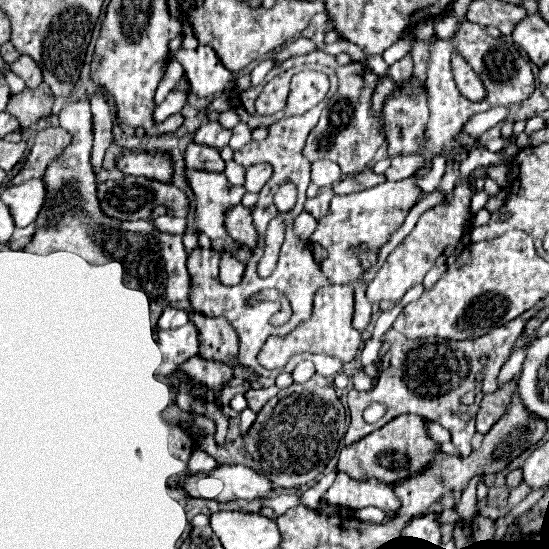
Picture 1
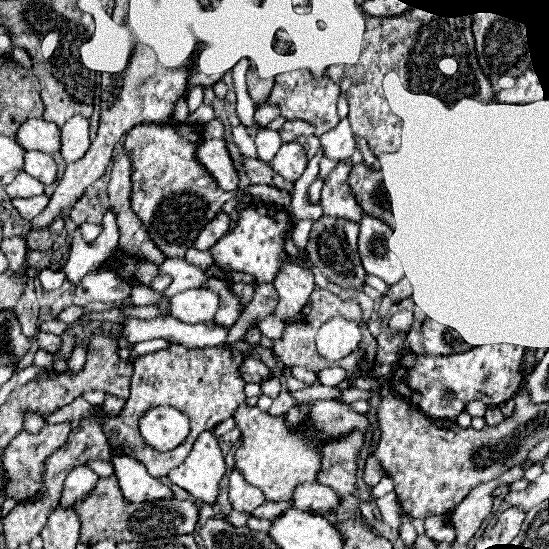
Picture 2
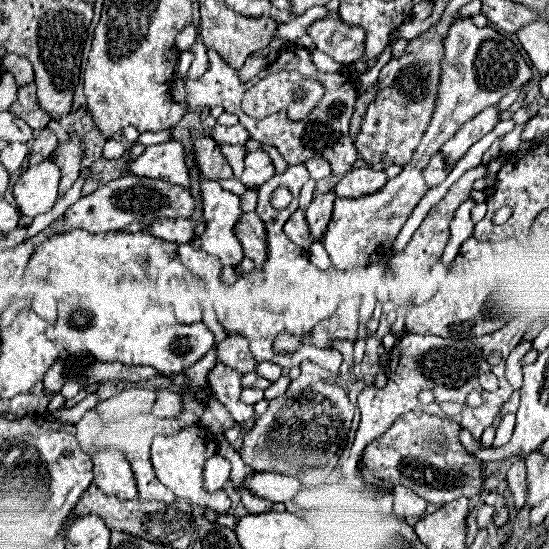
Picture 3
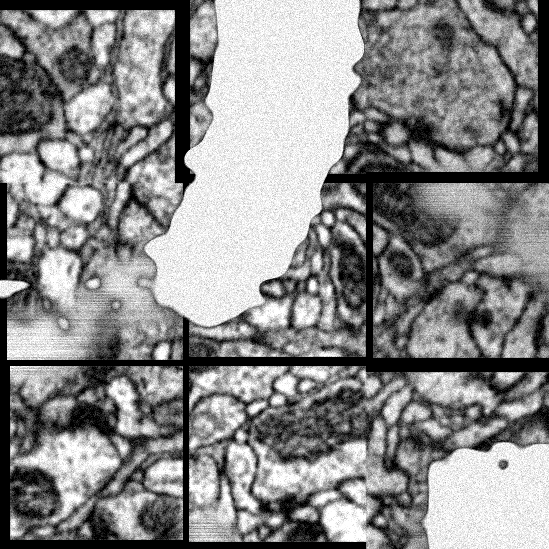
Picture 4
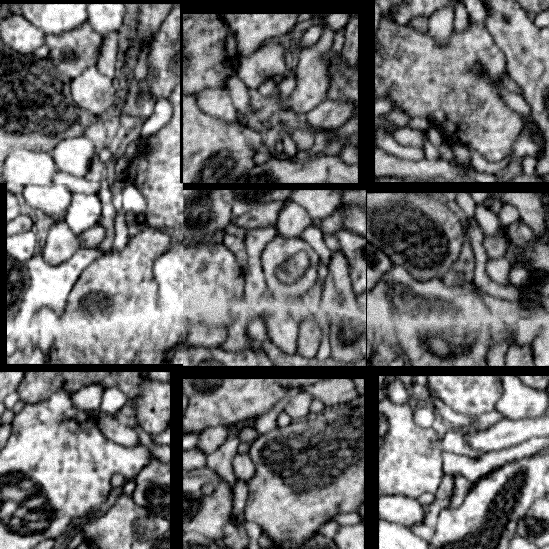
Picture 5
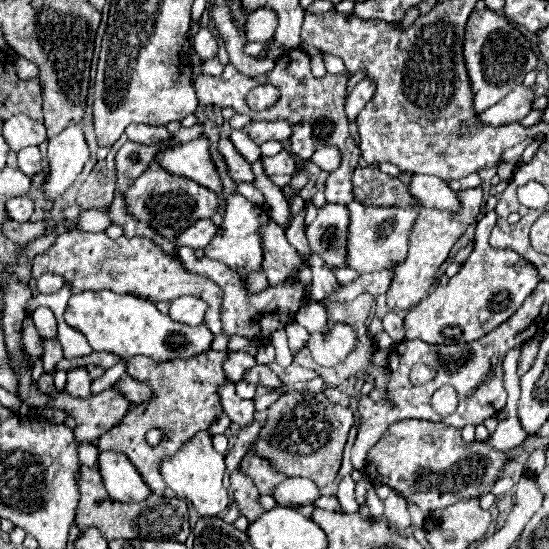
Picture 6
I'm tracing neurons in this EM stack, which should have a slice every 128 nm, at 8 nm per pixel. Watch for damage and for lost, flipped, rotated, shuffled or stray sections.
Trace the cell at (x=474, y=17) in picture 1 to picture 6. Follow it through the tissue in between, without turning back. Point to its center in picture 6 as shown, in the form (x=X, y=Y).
(x=528, y=12)

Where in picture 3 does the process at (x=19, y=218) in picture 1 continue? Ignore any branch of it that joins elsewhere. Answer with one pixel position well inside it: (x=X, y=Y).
(x=36, y=191)

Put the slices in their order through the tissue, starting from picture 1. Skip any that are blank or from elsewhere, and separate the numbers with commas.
1, 3, 6, 2, 4, 5

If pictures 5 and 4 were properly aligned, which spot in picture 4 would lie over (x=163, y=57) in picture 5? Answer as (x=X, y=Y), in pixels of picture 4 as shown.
(x=167, y=62)

